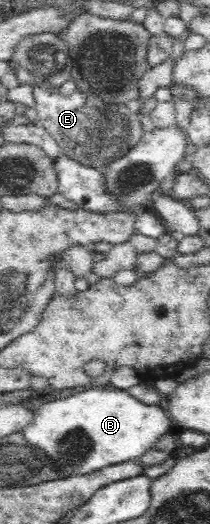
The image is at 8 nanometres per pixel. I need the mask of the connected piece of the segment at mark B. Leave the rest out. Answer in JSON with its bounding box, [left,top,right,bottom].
[22,389,171,479]

